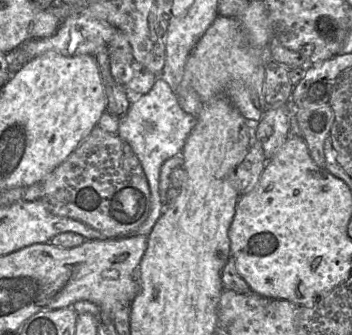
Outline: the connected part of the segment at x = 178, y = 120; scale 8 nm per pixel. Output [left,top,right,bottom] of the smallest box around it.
[118,77,196,236]

